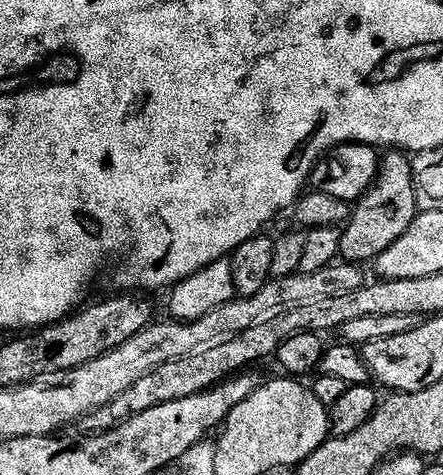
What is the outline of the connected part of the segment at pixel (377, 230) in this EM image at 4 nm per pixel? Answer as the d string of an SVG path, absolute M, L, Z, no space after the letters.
M390 151L381 158L378 167L378 177L372 183L372 187L367 191L365 195L359 199L353 206L352 212L350 214L349 221L346 222L344 228L342 229L342 238L340 239L340 257L343 262L346 263L370 263L377 262L380 255L384 255L384 251L388 251L388 247L392 247L392 243L396 243L396 239L400 239L400 235L404 235L404 231L408 231L408 227L412 227L414 218L418 216L420 210L418 204L416 203L416 191L414 190L414 180L412 179L412 167L410 166L411 158L407 156L405 152L402 151Z

